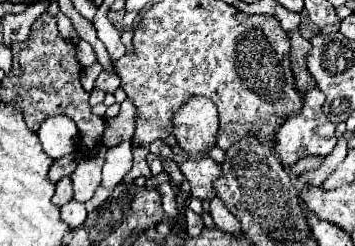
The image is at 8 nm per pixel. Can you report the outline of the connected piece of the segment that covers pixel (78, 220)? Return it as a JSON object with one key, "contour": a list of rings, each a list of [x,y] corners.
{"contour":[[[69,201],[67,205],[61,207],[61,221],[69,225],[69,229],[77,229],[87,217],[87,209],[85,209],[85,203],[79,203],[79,201]]]}

